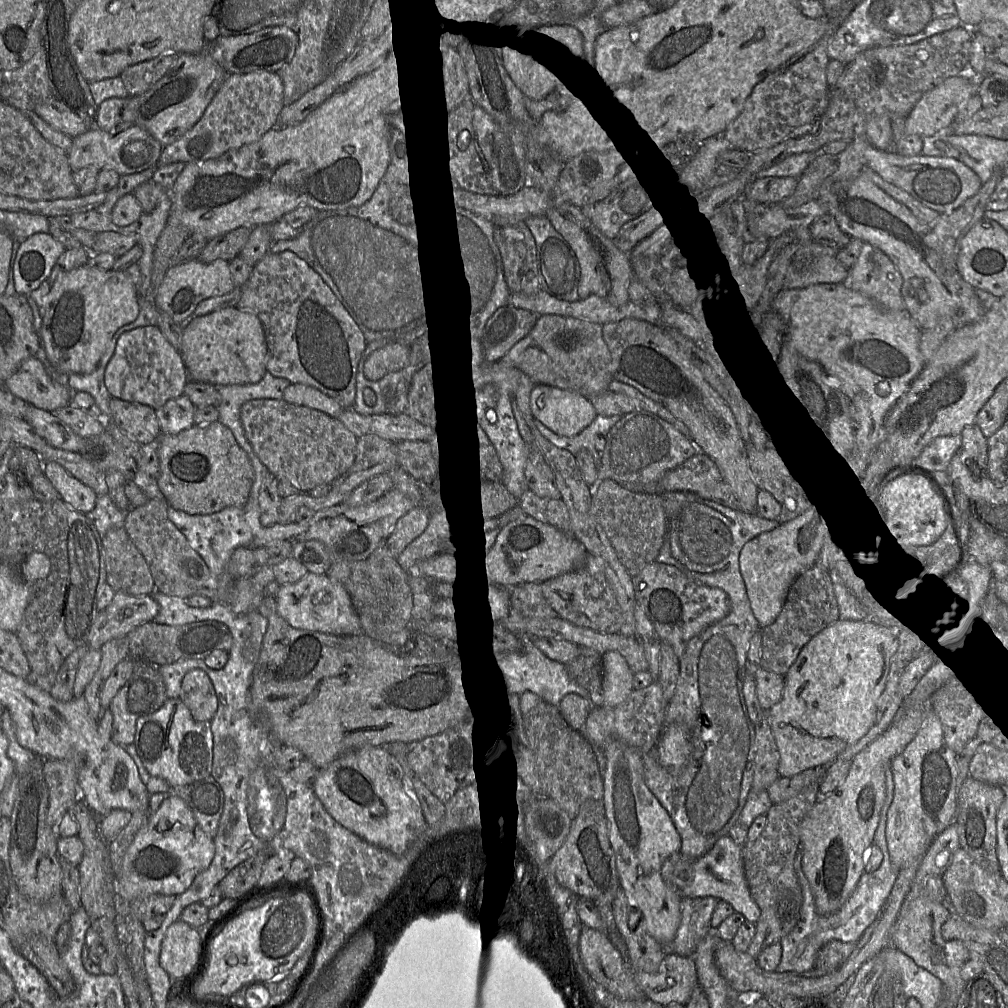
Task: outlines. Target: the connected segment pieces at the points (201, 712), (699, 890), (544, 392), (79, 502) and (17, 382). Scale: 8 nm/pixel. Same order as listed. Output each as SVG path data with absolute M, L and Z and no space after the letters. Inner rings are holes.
M193 669L184 676L179 699L198 722L211 722L218 708L213 683L208 674L201 669Z
M729 836L720 837L707 853L694 860L695 877L691 885L682 888L673 887L673 889L682 897L711 896L724 900L732 906L734 912L742 914L745 920L755 925L760 917L760 909L752 899L745 879L741 850L742 847L735 844Z
M534 385L530 410L535 421L562 437L578 435L597 416L584 396L546 385Z
M45 461L43 473L69 507L84 514L95 508L98 497L95 491L72 476L63 466Z
M35 356L24 360L18 371L3 385L26 403L49 412L67 406L73 395L67 385L53 379Z

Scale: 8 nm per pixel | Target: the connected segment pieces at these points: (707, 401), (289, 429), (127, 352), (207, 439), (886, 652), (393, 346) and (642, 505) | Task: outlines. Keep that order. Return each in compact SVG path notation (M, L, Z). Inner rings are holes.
M624 319L602 326L603 339L611 355L613 379L634 387L647 398L663 405L688 428L699 451L709 456L718 466L722 479L734 492L739 510L757 514L759 489L753 481L746 447L739 433L732 410L725 400L705 380L701 370L690 360L663 327L638 319Z
M255 399L244 403L240 412L245 437L255 454L277 479L287 479L299 488L300 493L309 493L320 485L331 485L353 465L357 438L340 421L327 414L284 399Z
M144 326L123 333L109 360L104 384L111 397L158 409L184 394L189 380L180 352L167 340L158 326Z
M220 421L193 425L178 434L160 433L158 442L157 485L168 506L192 515L208 515L246 504L254 483L254 469L232 431Z
M838 619L817 635L815 635L800 651L796 661L784 676L784 688L781 700L773 705L766 713L768 721L778 747L780 761L778 766L779 777L792 777L807 769L823 768L832 763L837 756L848 746L854 744L866 735L874 725L877 713L877 701L885 690L892 659L900 643L900 628L892 622L852 621Z
M389 341L375 350L365 361L363 373L368 380L377 381L391 372L407 367L409 346L397 341Z
M601 480L592 496L591 514L606 533L618 559L631 577L636 577L645 566L656 561L668 530L668 518L658 494L633 492L612 480Z

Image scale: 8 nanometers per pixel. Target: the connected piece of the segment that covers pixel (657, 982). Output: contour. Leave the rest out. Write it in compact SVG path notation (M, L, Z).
M674 953L665 955L656 972L635 971L635 979L646 997L663 1007L674 1002L686 1005L698 986L694 959Z

